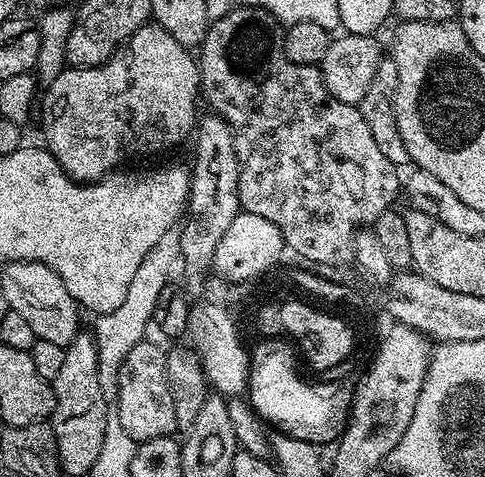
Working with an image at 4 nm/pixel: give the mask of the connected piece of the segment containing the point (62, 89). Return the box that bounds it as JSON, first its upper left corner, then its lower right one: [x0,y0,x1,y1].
[38,23,201,183]

